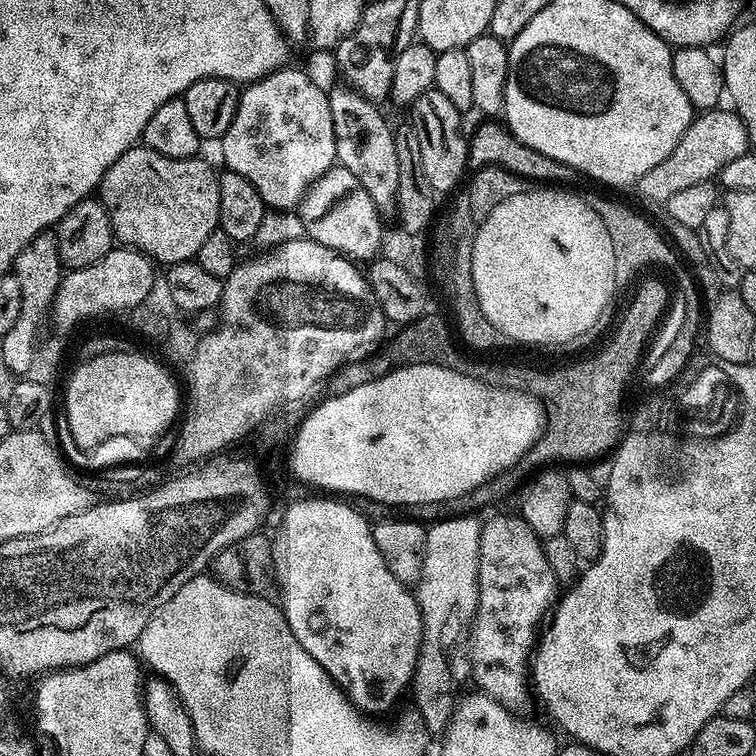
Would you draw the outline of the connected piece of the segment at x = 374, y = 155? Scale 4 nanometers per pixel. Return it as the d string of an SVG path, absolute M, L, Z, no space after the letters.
M347 86L339 87L328 92L330 118L334 118L336 164L350 170L350 174L354 174L354 178L358 178L362 190L366 190L366 194L370 196L370 202L376 207L381 217L395 217L397 215L396 195L398 194L398 149L394 146L396 133L393 125L388 125L387 118L376 109L379 107L373 101L367 100L359 92L354 92Z

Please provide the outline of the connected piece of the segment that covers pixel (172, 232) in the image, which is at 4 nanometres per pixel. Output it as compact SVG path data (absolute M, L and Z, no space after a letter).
M137 146L126 150L114 166L106 170L100 180L98 199L108 211L112 223L112 235L125 248L143 252L157 265L171 266L183 260L191 260L198 254L198 246L211 232L217 231L220 223L218 210L218 172L206 161L196 156L190 158L166 158L158 150Z

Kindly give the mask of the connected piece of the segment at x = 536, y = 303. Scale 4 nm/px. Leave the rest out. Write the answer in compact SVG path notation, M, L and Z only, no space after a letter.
M532 186L527 192L514 194L514 198L506 198L498 206L494 206L492 213L475 229L473 238L472 265L474 266L474 290L480 303L482 314L509 341L517 340L520 344L564 344L583 332L588 332L600 320L604 312L604 303L608 300L608 286L613 283L614 251L610 244L610 237L606 234L605 223L598 214L587 205L583 195L575 196L560 186Z

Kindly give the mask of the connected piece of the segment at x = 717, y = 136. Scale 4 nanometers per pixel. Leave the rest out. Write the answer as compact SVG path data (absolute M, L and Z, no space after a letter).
M704 110L693 119L692 124L682 134L678 146L654 170L642 174L638 191L648 200L666 202L678 190L686 186L694 186L698 182L712 182L719 177L720 171L726 162L734 162L734 158L749 155L750 145L748 131L742 118L734 110L720 112L721 110Z

